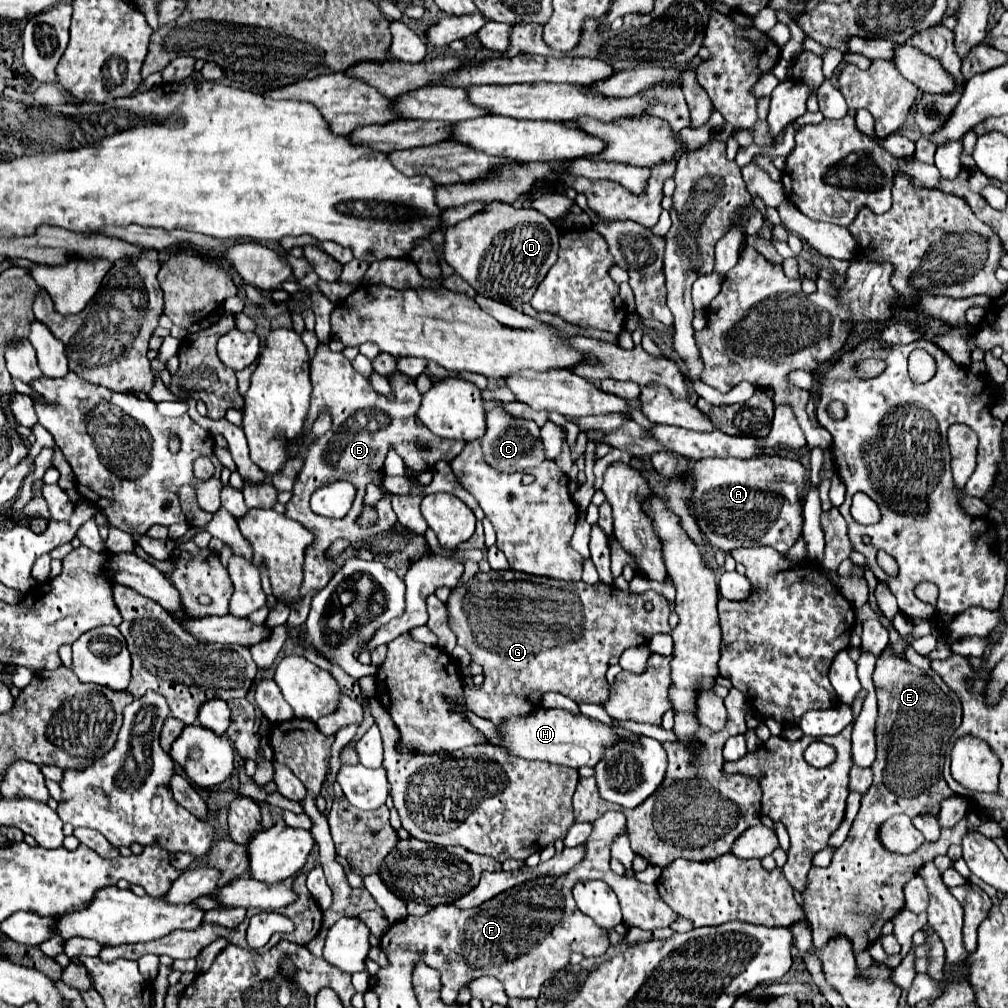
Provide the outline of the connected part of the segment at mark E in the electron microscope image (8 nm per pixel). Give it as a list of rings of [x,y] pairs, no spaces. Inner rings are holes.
[[[887,651],[877,659],[873,685],[879,705],[877,759],[871,765],[873,785],[861,799],[859,813],[843,847],[833,853],[829,867],[811,867],[807,889],[803,891],[805,915],[811,923],[815,947],[825,947],[831,937],[845,935],[855,951],[867,949],[881,933],[881,927],[905,907],[903,885],[913,879],[927,861],[945,855],[949,845],[961,845],[961,837],[969,829],[963,819],[951,829],[941,829],[939,841],[923,843],[911,855],[897,855],[883,849],[877,835],[885,819],[897,813],[909,817],[931,813],[937,817],[939,803],[951,795],[943,779],[943,763],[949,737],[961,725],[961,701],[937,673],[931,669],[921,671],[907,659]]]

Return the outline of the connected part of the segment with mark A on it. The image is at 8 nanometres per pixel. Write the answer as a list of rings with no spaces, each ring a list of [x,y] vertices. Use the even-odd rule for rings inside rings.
[[[765,451],[757,459],[701,459],[693,469],[693,511],[707,541],[729,553],[737,547],[771,545],[787,553],[801,535],[803,517],[799,491],[805,469],[775,451]]]

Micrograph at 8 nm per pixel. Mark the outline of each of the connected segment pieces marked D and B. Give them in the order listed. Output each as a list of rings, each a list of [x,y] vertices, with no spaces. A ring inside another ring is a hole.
[[[493,201],[487,211],[445,231],[443,257],[479,295],[521,309],[521,305],[531,301],[535,287],[557,261],[557,249],[559,233],[551,219],[531,207],[513,209],[507,203]]]
[[[319,345],[317,353],[313,355],[313,361],[311,361],[311,383],[313,383],[313,393],[311,393],[311,407],[309,407],[309,415],[307,415],[307,419],[311,419],[311,423],[305,423],[305,431],[297,437],[297,443],[293,443],[293,447],[289,447],[289,453],[293,453],[291,459],[299,457],[299,443],[307,441],[311,425],[321,415],[321,411],[327,411],[331,415],[333,425],[325,435],[315,437],[307,445],[303,467],[295,479],[293,499],[287,503],[287,513],[285,513],[291,519],[299,521],[303,527],[307,527],[315,535],[315,543],[305,553],[305,579],[301,583],[301,595],[307,595],[313,589],[323,589],[329,583],[329,579],[333,577],[333,573],[343,565],[345,559],[341,559],[341,563],[335,563],[337,557],[335,559],[327,557],[327,549],[333,545],[333,541],[345,539],[345,541],[353,543],[361,537],[363,539],[369,537],[369,533],[363,533],[359,529],[357,519],[363,511],[365,487],[369,483],[379,485],[379,481],[383,477],[383,461],[391,447],[395,447],[399,457],[403,457],[403,463],[407,467],[407,477],[415,477],[423,471],[431,471],[437,461],[449,463],[465,447],[465,441],[437,437],[425,425],[415,423],[415,413],[419,409],[421,395],[419,395],[413,379],[399,371],[397,371],[397,375],[393,375],[393,379],[389,379],[391,389],[393,389],[393,399],[387,399],[385,395],[373,391],[373,387],[369,385],[369,379],[359,375],[351,367],[349,359],[343,353],[333,353],[329,349],[329,345]],[[417,439],[423,439],[425,443],[429,443],[431,449],[427,449],[427,451],[417,449],[415,447]],[[337,479],[347,479],[347,481],[355,483],[355,487],[357,487],[357,497],[353,501],[351,511],[341,519],[313,515],[313,511],[309,509],[311,493],[315,489],[327,485],[329,481],[337,481]]]

